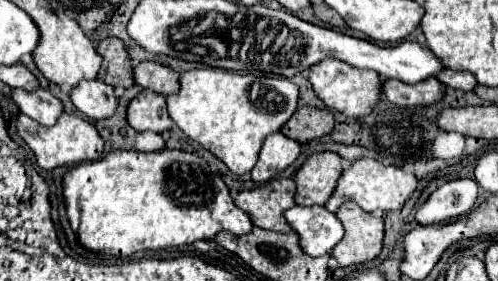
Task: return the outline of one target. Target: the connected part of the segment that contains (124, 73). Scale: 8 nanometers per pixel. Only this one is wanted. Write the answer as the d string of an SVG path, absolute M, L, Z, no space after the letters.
M105 38L97 42L97 52L103 58L101 70L97 74L97 78L109 86L123 86L123 88L131 88L133 82L133 68L131 68L131 60L125 52L123 42L117 42L117 38Z

